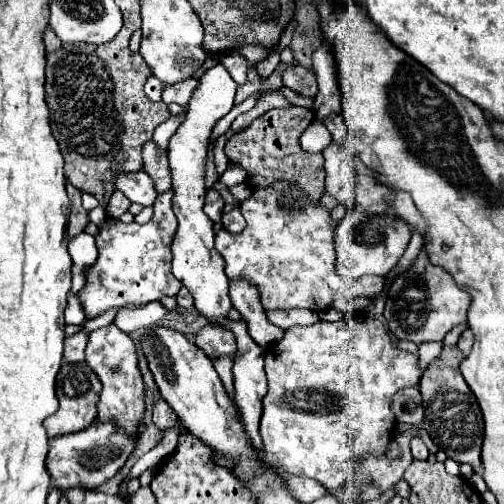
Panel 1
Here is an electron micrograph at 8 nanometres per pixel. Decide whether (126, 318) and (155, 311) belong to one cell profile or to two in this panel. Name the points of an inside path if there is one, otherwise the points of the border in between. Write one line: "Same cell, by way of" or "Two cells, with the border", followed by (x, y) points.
Same cell, by way of (140, 317)

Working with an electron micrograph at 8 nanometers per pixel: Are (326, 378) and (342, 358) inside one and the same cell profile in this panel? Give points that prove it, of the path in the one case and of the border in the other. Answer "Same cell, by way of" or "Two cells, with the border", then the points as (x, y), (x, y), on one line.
Same cell, by way of (329, 371)

